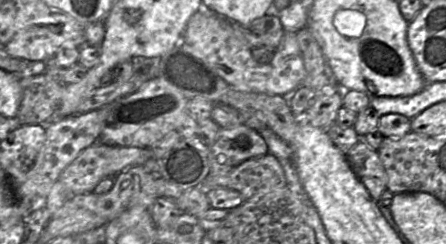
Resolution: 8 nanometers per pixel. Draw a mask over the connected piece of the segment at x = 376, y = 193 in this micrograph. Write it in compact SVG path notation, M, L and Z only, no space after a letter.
M360 139L347 152L346 158L370 196L379 202L382 192L387 188L387 176L377 150Z

